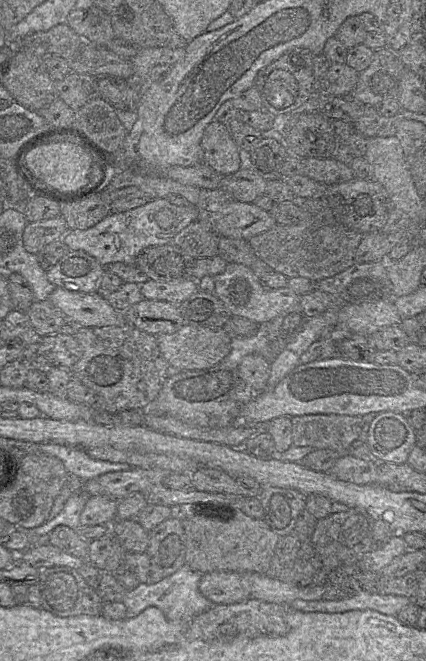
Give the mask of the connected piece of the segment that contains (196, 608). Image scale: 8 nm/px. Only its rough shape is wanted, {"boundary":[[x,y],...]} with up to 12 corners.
{"boundary":[[187,565],[123,598],[126,618],[157,607],[189,623],[215,606],[199,591],[204,573]]}

